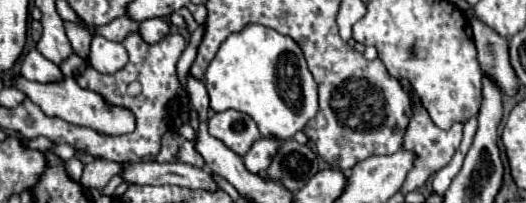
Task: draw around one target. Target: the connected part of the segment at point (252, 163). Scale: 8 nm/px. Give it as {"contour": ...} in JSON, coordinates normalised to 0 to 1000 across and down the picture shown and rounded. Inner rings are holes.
{"contour":[[[494,675],[479,734],[464,764],[464,803],[471,823],[471,842],[479,852],[498,852],[510,833],[510,803],[517,793],[517,764],[525,764],[525,724],[532,724],[532,704],[540,704],[536,685],[502,685]]]}

